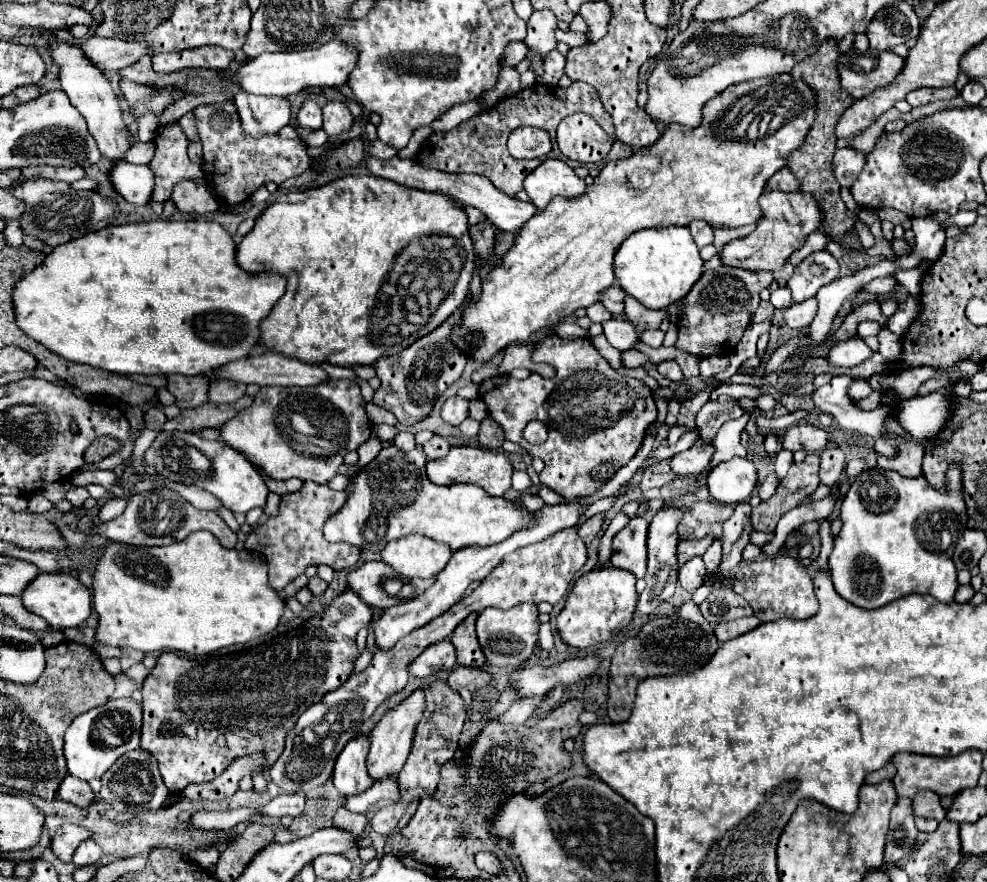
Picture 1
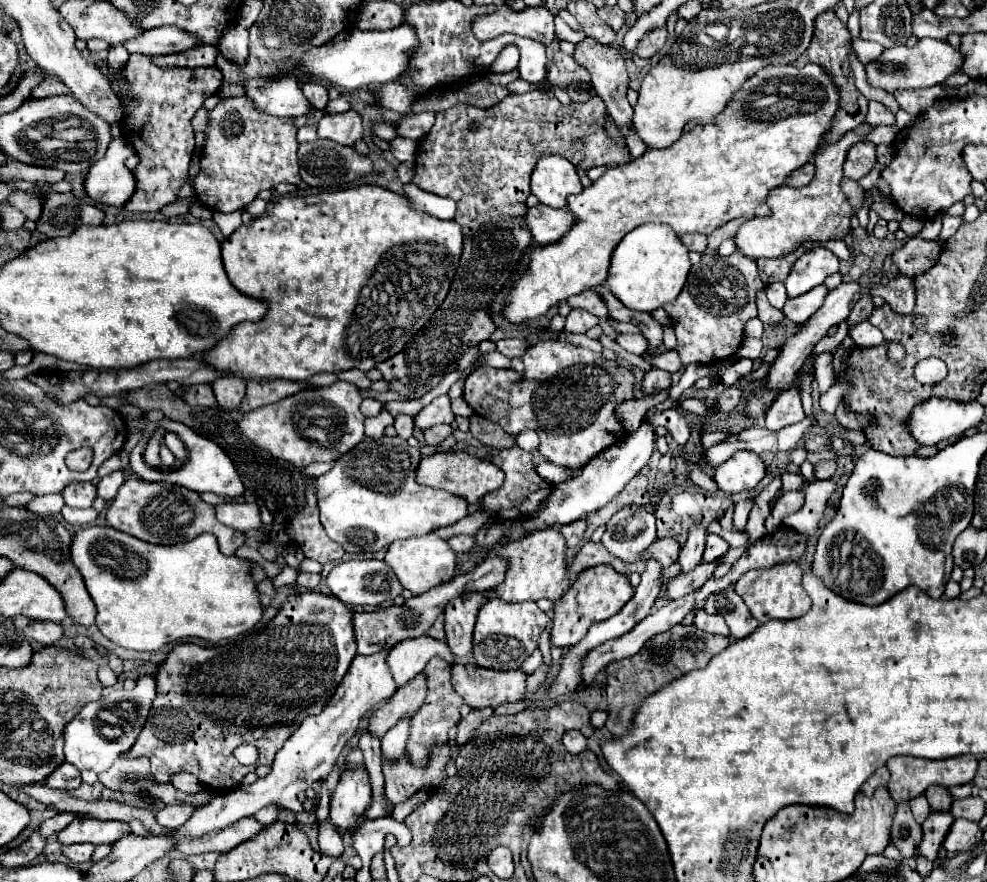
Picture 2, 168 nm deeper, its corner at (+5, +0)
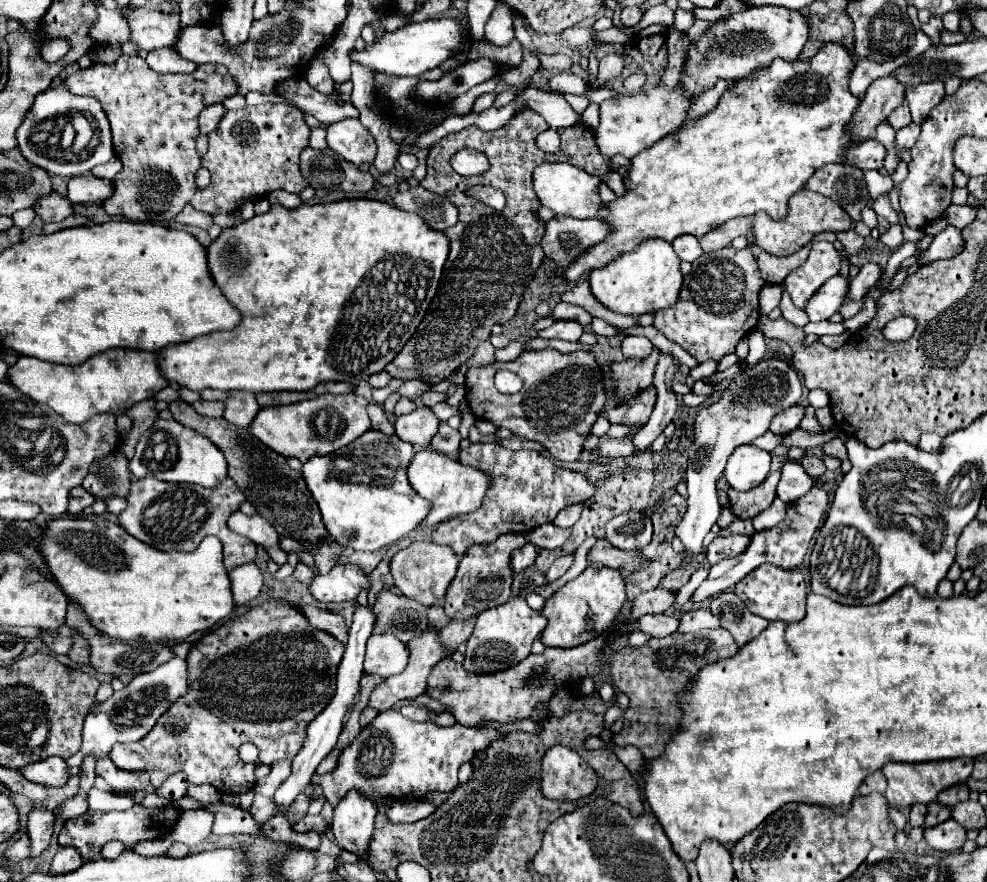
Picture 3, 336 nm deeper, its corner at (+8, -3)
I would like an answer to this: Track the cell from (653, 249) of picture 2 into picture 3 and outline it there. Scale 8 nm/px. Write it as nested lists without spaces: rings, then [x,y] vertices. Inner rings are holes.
[[[646,240],[634,252],[622,254],[618,260],[606,264],[604,268],[594,268],[588,282],[596,300],[612,312],[642,316],[646,312],[656,312],[676,304],[682,286],[680,258],[676,256],[670,242]]]

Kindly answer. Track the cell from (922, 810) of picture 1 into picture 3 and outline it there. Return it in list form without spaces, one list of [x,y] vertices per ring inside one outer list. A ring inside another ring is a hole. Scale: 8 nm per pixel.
[[[954,784],[952,788],[946,788],[944,792],[940,792],[940,796],[938,796],[938,802],[940,804],[944,804],[944,806],[956,806],[958,802],[962,802],[962,800],[968,800],[968,794],[970,794],[970,790],[968,790],[968,786],[966,784]]]

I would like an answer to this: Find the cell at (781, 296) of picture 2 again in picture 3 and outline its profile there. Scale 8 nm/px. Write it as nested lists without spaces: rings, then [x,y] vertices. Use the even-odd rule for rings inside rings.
[[[764,284],[760,290],[760,312],[768,314],[780,304],[780,286],[778,284]]]

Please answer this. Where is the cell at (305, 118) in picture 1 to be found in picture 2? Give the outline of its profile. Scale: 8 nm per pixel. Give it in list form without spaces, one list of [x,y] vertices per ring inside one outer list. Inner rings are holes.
[[[307,83],[303,85],[303,95],[307,97],[307,101],[311,103],[311,107],[315,107],[315,111],[323,111],[329,97],[327,97],[327,89],[319,83]]]

